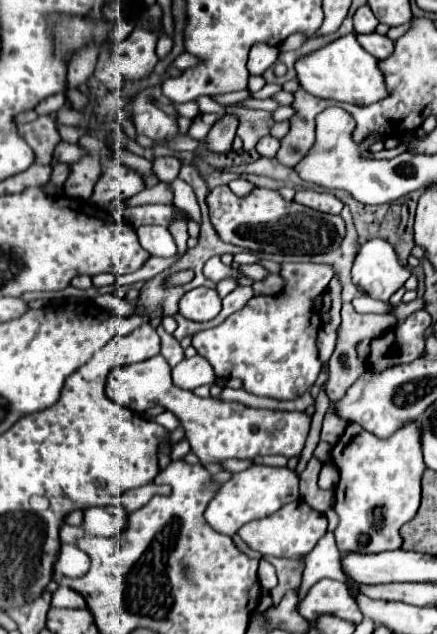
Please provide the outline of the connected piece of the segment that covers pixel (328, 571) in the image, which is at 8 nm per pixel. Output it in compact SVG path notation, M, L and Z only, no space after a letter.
M327 531L319 539L319 543L313 547L313 551L305 555L305 571L303 571L303 583L301 583L299 602L305 597L307 589L311 585L315 585L323 577L339 579L339 581L349 585L349 579L339 569L339 557L341 557L341 553L335 547L335 537L333 537L331 531Z

